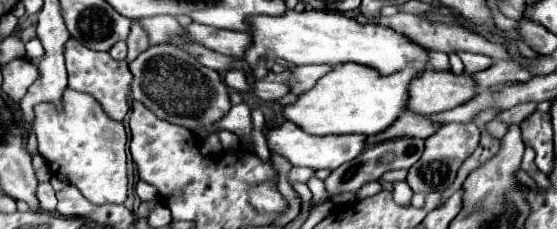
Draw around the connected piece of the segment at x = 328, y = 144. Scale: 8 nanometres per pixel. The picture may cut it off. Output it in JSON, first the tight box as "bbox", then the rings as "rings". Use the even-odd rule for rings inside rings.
{"bbox":[267,122,365,170],"rings":[[[283,122],[277,128],[267,132],[267,144],[271,154],[283,156],[291,166],[309,166],[313,170],[329,168],[335,170],[337,166],[353,160],[365,148],[365,136],[361,134],[347,134],[347,136],[311,136],[297,128],[293,122]]]}

